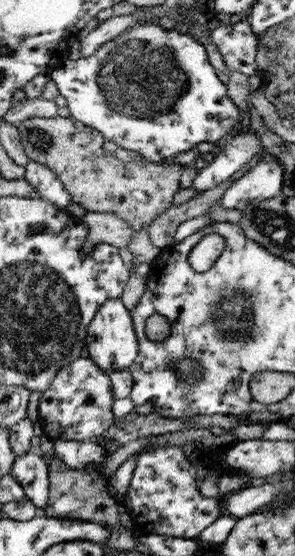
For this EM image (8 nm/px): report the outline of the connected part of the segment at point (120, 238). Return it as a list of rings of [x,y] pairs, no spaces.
[[[87,212],[81,219],[88,227],[87,245],[95,246],[99,243],[107,243],[113,244],[114,247],[126,247],[134,235],[129,223],[117,214]]]

